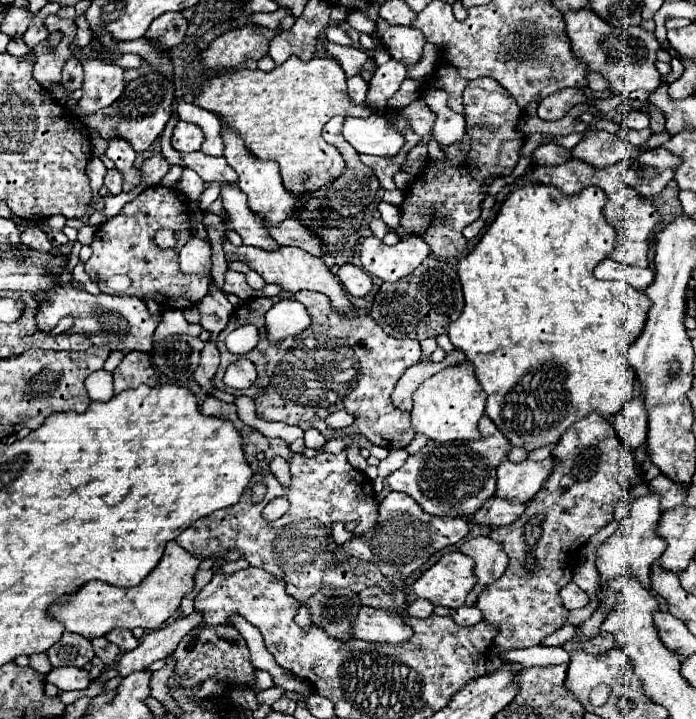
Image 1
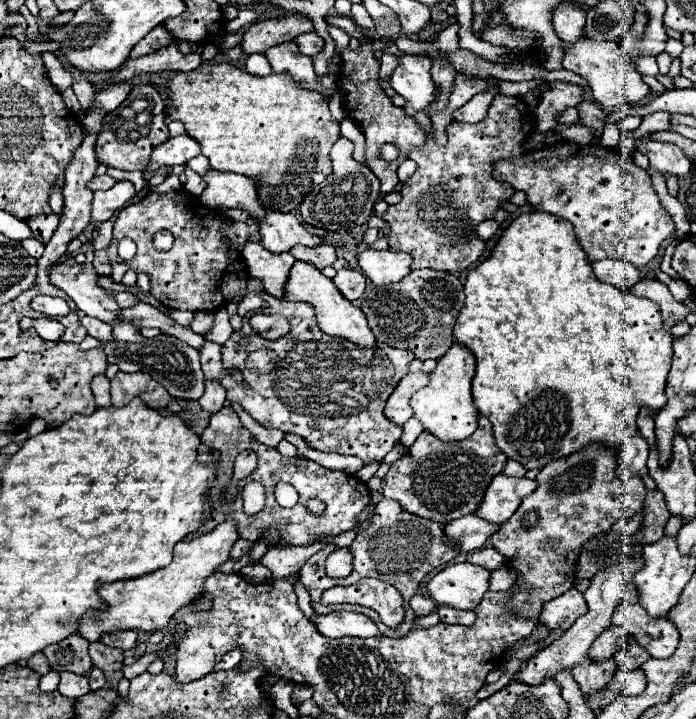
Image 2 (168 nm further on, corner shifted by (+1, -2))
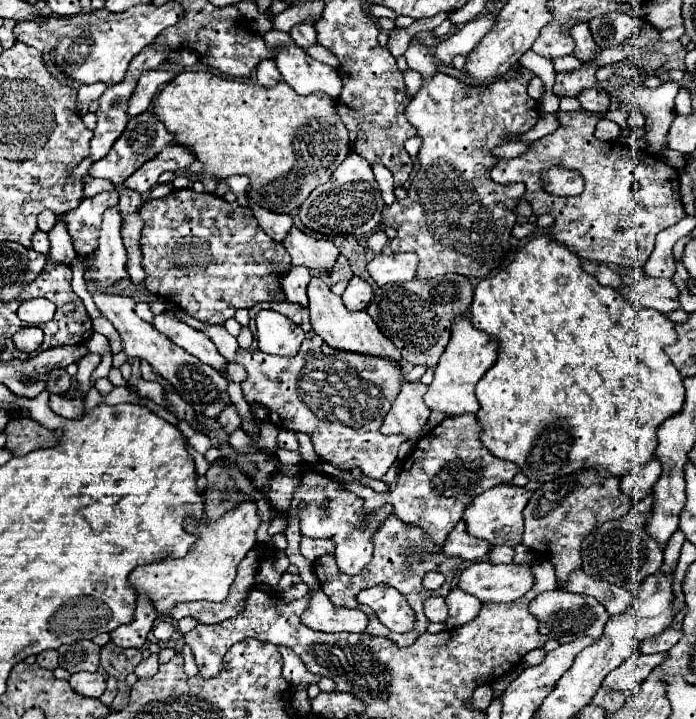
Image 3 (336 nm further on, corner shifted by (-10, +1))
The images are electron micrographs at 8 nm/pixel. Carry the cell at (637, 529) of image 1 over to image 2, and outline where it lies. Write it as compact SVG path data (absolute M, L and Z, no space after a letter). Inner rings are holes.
M635 544L633 546L639 556L631 562L625 562L625 564L619 564L619 566L613 566L611 570L603 570L599 572L593 580L591 580L591 586L587 588L587 592L583 594L585 600L587 600L587 606L589 606L589 612L585 616L579 616L575 620L575 624L555 642L551 642L547 648L539 650L533 658L529 658L525 662L525 666L517 672L517 682L523 682L523 684L529 684L529 686L537 686L537 684L543 684L545 678L555 678L559 672L563 670L571 670L573 666L581 664L585 658L587 658L587 650L589 646L595 642L595 638L607 630L611 626L611 616L615 612L615 608L619 606L619 602L623 600L629 600L629 602L637 602L639 596L637 596L637 588L633 584L633 576L635 572L641 568L643 560L641 560L641 546Z

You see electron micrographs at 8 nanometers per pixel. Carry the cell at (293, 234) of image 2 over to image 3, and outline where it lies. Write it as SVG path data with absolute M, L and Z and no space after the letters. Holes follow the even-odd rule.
M296 225L288 231L282 245L290 253L292 265L306 265L310 269L320 269L322 273L330 271L332 261L336 261L340 255L338 247L332 241L314 239L300 231Z

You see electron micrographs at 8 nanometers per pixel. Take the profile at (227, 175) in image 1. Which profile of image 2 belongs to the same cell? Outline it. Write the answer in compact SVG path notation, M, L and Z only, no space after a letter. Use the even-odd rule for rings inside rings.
M209 170L209 174L205 176L205 182L207 182L207 188L199 196L203 206L207 206L207 208L215 208L215 206L241 208L257 222L261 222L261 216L265 216L265 210L257 202L255 184L251 178L233 174L233 172Z

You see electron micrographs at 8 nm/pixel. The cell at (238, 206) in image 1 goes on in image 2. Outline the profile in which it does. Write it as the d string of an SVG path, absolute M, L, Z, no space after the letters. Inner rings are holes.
M247 242L243 248L243 258L247 262L249 274L263 282L265 292L283 300L285 280L289 278L291 266L295 262L293 256L289 252L273 254L269 250L265 250L261 244Z

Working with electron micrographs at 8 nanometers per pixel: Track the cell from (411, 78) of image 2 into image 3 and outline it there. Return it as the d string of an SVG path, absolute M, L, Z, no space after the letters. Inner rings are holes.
M518 69L518 77L494 81L484 93L452 75L434 73L406 109L406 119L422 137L420 169L410 183L408 197L384 207L382 223L398 229L398 235L390 239L392 251L414 251L420 257L420 279L444 273L482 279L506 263L510 231L516 223L516 213L506 201L522 199L524 185L498 185L490 179L488 173L498 161L492 149L506 143L508 135L528 133L540 117L538 101L526 93L532 71Z

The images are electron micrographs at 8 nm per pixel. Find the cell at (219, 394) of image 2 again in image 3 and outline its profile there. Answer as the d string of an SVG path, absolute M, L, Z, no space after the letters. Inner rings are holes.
M226 405L224 409L222 409L222 413L220 413L220 417L218 417L218 423L222 425L222 429L226 431L226 433L232 433L234 429L238 429L240 427L240 417L238 417L238 411L236 411L236 407L234 405Z

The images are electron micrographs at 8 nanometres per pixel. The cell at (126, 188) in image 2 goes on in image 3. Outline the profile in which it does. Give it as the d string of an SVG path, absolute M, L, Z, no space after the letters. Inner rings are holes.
M118 205L108 207L104 211L96 261L86 273L86 279L94 281L98 287L110 287L112 283L126 277L126 249L122 243L120 227L122 227L120 207Z

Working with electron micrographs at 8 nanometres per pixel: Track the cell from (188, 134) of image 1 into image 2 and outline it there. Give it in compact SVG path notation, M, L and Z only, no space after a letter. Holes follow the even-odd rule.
M181 134L181 136L175 136L175 138L169 138L165 144L157 146L153 150L153 156L147 164L147 172L155 172L159 168L171 168L171 166L177 166L177 164L187 164L191 158L199 156L201 148L199 144L189 138L187 134Z

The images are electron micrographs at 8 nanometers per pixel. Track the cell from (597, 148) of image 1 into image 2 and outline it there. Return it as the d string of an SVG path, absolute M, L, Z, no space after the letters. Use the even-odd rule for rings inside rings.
M583 100L583 102L577 106L577 110L579 110L579 118L581 118L581 122L583 122L585 126L593 128L597 134L603 130L605 114L603 114L603 110L601 110L595 102Z

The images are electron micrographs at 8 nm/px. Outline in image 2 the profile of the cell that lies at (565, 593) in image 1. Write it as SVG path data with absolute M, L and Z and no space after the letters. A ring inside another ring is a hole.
M571 588L565 594L543 604L541 624L545 624L549 628L549 634L553 634L557 630L565 632L585 612L587 612L587 604L585 604L583 594L575 588Z

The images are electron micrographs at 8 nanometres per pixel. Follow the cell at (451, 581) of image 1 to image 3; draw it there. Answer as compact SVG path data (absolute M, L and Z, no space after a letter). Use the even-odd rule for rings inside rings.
M478 561L460 573L458 587L478 597L482 603L512 603L532 587L532 571L526 565L492 565L488 561Z

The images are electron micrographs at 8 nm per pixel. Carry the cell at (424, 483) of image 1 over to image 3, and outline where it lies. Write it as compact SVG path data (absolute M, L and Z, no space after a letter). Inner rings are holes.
M460 415L460 417L444 419L432 431L428 431L422 439L418 439L414 451L402 465L402 473L396 479L396 487L388 495L392 497L390 503L394 505L396 517L404 523L420 525L426 533L430 533L430 537L434 537L436 543L442 545L446 535L462 519L464 509L474 501L474 497L478 497L480 493L488 491L494 485L512 481L512 477L520 471L516 463L504 461L492 455L480 437L482 437L482 423L476 421L476 415Z

